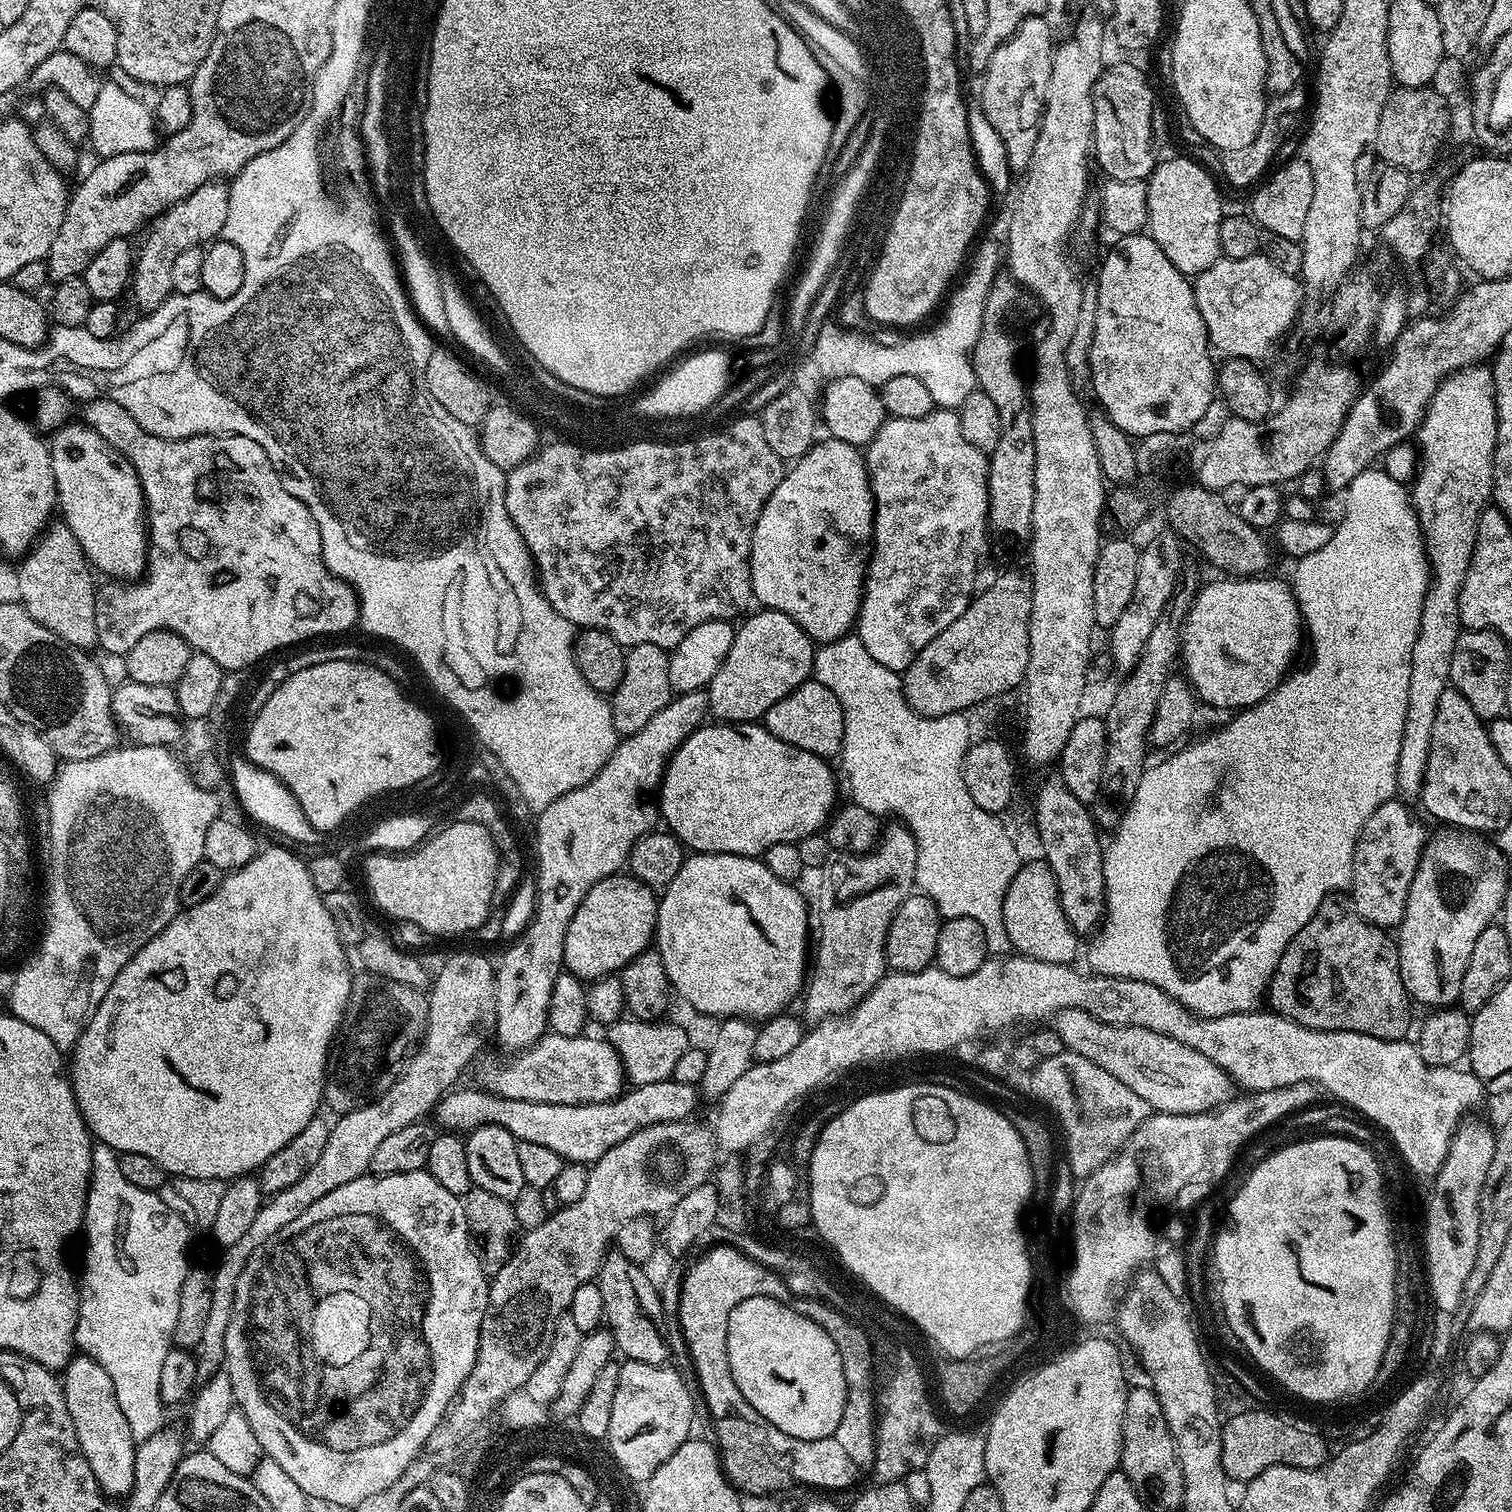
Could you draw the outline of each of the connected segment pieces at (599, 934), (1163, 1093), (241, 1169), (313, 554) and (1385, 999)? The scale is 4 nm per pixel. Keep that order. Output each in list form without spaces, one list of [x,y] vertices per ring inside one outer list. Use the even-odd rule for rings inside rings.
[[[631,874],[598,881],[582,898],[574,918],[570,918],[563,967],[585,982],[619,973],[635,956],[649,951],[656,935],[657,903],[657,893]]]
[[[1067,1008],[1056,1013],[1051,1017],[1050,1027],[1058,1034],[1058,1038],[1062,1038],[1067,1051],[1082,1054],[1082,1058],[1090,1058],[1090,1062],[1102,1066],[1106,1074],[1114,1074],[1114,1078],[1118,1078],[1122,1086],[1130,1086],[1130,1090],[1134,1090],[1134,1094],[1138,1094],[1138,1098],[1142,1098],[1142,1102],[1146,1102],[1149,1109],[1156,1112],[1166,1114],[1211,1112],[1229,1099],[1231,1092],[1228,1091],[1233,1091],[1234,1085],[1228,1073],[1223,1072],[1214,1062],[1210,1062],[1206,1054],[1198,1054],[1198,1050],[1166,1034],[1158,1034],[1154,1030],[1146,1030],[1133,1024],[1104,1024],[1089,1012],[1077,1008]]]
[[[261,847],[257,851],[256,856],[250,862],[246,862],[246,866],[227,873],[221,879],[218,890],[214,890],[214,894],[210,898],[198,902],[198,906],[184,908],[177,912],[176,917],[157,936],[150,938],[150,942],[146,942],[146,946],[142,946],[138,950],[138,954],[134,954],[134,958],[130,958],[130,962],[126,962],[126,966],[122,966],[118,978],[114,978],[110,990],[106,990],[106,998],[102,998],[98,1010],[94,1010],[90,1022],[84,1027],[84,1033],[78,1038],[75,1048],[71,1049],[70,1052],[72,1089],[80,1107],[80,1113],[84,1115],[84,1122],[88,1125],[89,1132],[92,1133],[99,1143],[110,1146],[118,1154],[122,1152],[146,1154],[146,1158],[150,1158],[153,1162],[158,1162],[158,1166],[162,1166],[162,1170],[168,1176],[214,1178],[215,1180],[227,1182],[236,1179],[237,1176],[246,1176],[263,1168],[267,1160],[274,1154],[278,1154],[278,1150],[282,1150],[282,1146],[286,1146],[286,1142],[290,1142],[290,1138],[295,1138],[303,1130],[306,1122],[317,1119],[318,1112],[316,1112],[316,1107],[321,1107],[322,1104],[324,1073],[328,1067],[330,1049],[340,1031],[340,1020],[344,1017],[344,1011],[348,1005],[348,995],[352,989],[352,981],[354,979],[354,971],[352,972],[351,966],[348,965],[348,956],[344,952],[347,952],[346,946],[340,941],[340,935],[334,926],[334,918],[330,918],[330,910],[326,910],[323,895],[314,886],[314,882],[310,882],[310,870],[307,863],[303,859],[300,861],[288,848]]]
[[[101,398],[99,400],[89,400],[83,405],[84,416],[83,423],[101,436],[107,444],[114,446],[114,450],[118,450],[124,456],[128,457],[128,461],[134,466],[134,470],[140,479],[140,485],[144,491],[144,506],[146,509],[146,535],[148,537],[148,562],[146,565],[146,575],[139,582],[108,582],[108,585],[99,589],[96,597],[96,625],[98,626],[98,644],[102,649],[105,648],[108,652],[113,652],[116,658],[123,657],[124,653],[130,650],[130,646],[135,646],[138,643],[138,638],[142,638],[146,634],[150,634],[159,628],[167,628],[170,632],[176,632],[182,639],[191,646],[193,652],[201,652],[207,654],[209,658],[214,658],[214,662],[218,662],[218,666],[222,666],[226,670],[245,670],[251,664],[259,662],[263,656],[268,656],[271,652],[276,652],[279,648],[288,648],[291,644],[296,644],[299,640],[308,640],[311,636],[324,636],[320,638],[328,638],[331,632],[348,632],[353,627],[357,627],[360,618],[360,601],[356,598],[356,592],[352,589],[345,580],[340,580],[326,566],[324,555],[322,554],[322,538],[318,526],[314,522],[314,518],[310,514],[310,510],[302,502],[298,502],[298,498],[294,498],[294,494],[290,494],[290,490],[286,490],[286,486],[282,486],[282,478],[274,470],[274,466],[270,462],[270,458],[266,454],[266,450],[262,450],[262,446],[258,446],[258,442],[254,442],[245,436],[191,436],[190,438],[182,438],[181,440],[167,440],[166,438],[158,438],[154,434],[150,434],[146,430],[142,430],[142,426],[138,426],[138,422],[134,422],[134,418],[130,414],[130,410],[126,410],[126,406],[122,406],[118,402],[114,402],[111,398]]]
[[[1329,898],[1322,902],[1322,906],[1318,906],[1318,910],[1314,914],[1314,918],[1310,918],[1310,922],[1306,922],[1306,926],[1302,926],[1302,930],[1298,930],[1298,934],[1294,934],[1294,938],[1290,942],[1290,946],[1286,946],[1286,950],[1282,954],[1282,958],[1278,962],[1278,966],[1274,970],[1272,980],[1266,989],[1266,1000],[1271,1011],[1284,1016],[1287,1020],[1292,1020],[1295,1024],[1301,1024],[1307,1028],[1313,1028],[1319,1032],[1365,1032],[1368,1036],[1374,1038],[1382,1038],[1383,1040],[1402,1040],[1409,1034],[1408,1027],[1412,1024],[1412,1012],[1408,1009],[1410,1005],[1410,997],[1402,982],[1402,974],[1398,966],[1398,950],[1394,943],[1393,937],[1385,929],[1374,926],[1370,922],[1366,922],[1356,909],[1344,904],[1340,898]]]

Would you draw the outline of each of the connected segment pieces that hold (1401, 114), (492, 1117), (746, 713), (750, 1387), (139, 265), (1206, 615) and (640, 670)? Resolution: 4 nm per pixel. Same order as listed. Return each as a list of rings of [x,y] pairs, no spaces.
[[[1393,87],[1391,94],[1386,98],[1386,106],[1382,106],[1382,118],[1378,118],[1378,134],[1376,135],[1376,155],[1385,164],[1393,164],[1409,174],[1424,172],[1436,160],[1440,147],[1450,136],[1450,116],[1448,120],[1449,101],[1433,90],[1426,88]]]
[[[674,1079],[629,1087],[613,1100],[606,1102],[574,1106],[502,1098],[471,1087],[460,1086],[440,1097],[434,1116],[448,1127],[445,1129],[459,1130],[467,1134],[483,1124],[502,1126],[502,1130],[510,1130],[510,1134],[514,1134],[517,1142],[534,1142],[534,1146],[546,1146],[546,1150],[554,1150],[554,1154],[558,1154],[567,1163],[589,1166],[602,1158],[606,1150],[614,1150],[618,1142],[626,1142],[630,1134],[638,1134],[638,1130],[646,1126],[689,1119],[695,1113],[692,1111],[696,1108],[696,1100],[698,1101],[697,1085]]]
[[[756,611],[760,612],[736,628],[734,646],[730,646],[726,662],[722,662],[718,674],[708,683],[708,710],[717,721],[730,724],[763,721],[766,710],[770,710],[774,702],[786,698],[786,694],[812,675],[816,648],[806,630],[781,612]]]
[[[769,1296],[746,1298],[730,1310],[730,1326],[726,1334],[728,1361],[734,1374],[740,1396],[758,1410],[766,1422],[796,1439],[820,1439],[833,1436],[841,1421],[843,1406],[846,1405],[847,1388],[842,1374],[842,1356],[834,1346],[834,1338],[822,1330],[810,1318],[798,1314],[783,1300]]]
[[[224,182],[198,186],[198,190],[194,190],[194,194],[173,204],[151,225],[152,233],[145,240],[141,250],[139,247],[138,255],[134,260],[130,290],[130,296],[136,299],[137,306],[142,310],[141,313],[153,312],[158,306],[162,306],[164,300],[173,295],[170,270],[174,267],[174,258],[178,258],[178,254],[182,254],[182,250],[199,248],[220,236],[220,231],[230,210],[229,189],[229,185]]]
[[[1220,578],[1224,580],[1216,580],[1213,584],[1208,584],[1199,589],[1192,603],[1192,609],[1188,612],[1188,617],[1184,619],[1184,627],[1182,629],[1182,639],[1180,642],[1179,659],[1184,660],[1183,675],[1192,686],[1192,691],[1196,693],[1201,701],[1204,700],[1212,708],[1232,708],[1231,710],[1243,710],[1252,708],[1258,702],[1262,702],[1268,695],[1278,687],[1281,680],[1293,671],[1294,665],[1297,663],[1296,651],[1300,648],[1300,640],[1302,644],[1302,617],[1300,615],[1300,607],[1296,601],[1296,594],[1292,591],[1289,581],[1284,580],[1264,580],[1268,578]]]
[[[639,644],[627,649],[624,658],[624,673],[622,682],[618,682],[615,692],[611,693],[612,721],[617,737],[627,738],[638,734],[666,706],[674,699],[670,686],[670,666],[668,665],[669,653],[658,646]]]

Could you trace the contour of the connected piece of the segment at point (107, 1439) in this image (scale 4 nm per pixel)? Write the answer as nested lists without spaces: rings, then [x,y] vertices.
[[[76,1354],[68,1367],[63,1369],[62,1383],[66,1410],[70,1410],[70,1422],[74,1422],[74,1430],[78,1434],[78,1446],[86,1462],[90,1462],[90,1470],[94,1470],[94,1478],[98,1478],[105,1496],[127,1497],[134,1486],[134,1458],[138,1446],[130,1434],[126,1414],[122,1414],[122,1406],[118,1406],[110,1374],[106,1374],[94,1358]]]

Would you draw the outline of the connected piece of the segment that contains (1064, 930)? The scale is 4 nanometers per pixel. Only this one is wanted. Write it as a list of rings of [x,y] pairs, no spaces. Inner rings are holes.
[[[1036,858],[1021,863],[1018,874],[1010,882],[1006,890],[1006,898],[1002,902],[1002,915],[1005,919],[1006,932],[1013,949],[1021,956],[1029,956],[1038,962],[1054,962],[1055,964],[1072,964],[1076,956],[1076,933],[1070,926],[1066,914],[1062,914],[1062,902],[1058,898],[1058,886],[1054,882],[1054,874],[1044,859]]]

